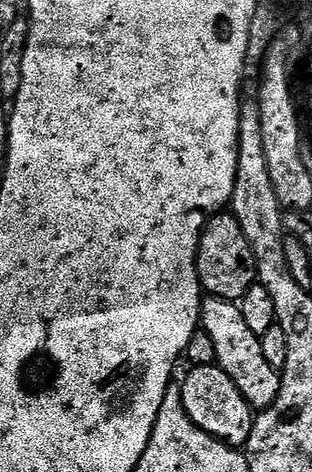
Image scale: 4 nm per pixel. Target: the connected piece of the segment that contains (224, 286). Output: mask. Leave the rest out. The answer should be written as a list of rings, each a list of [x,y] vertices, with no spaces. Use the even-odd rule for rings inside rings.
[[[230,213],[213,215],[203,228],[195,264],[199,286],[212,299],[241,300],[257,281],[257,265],[253,249],[245,237],[245,232],[241,230],[241,225]]]

